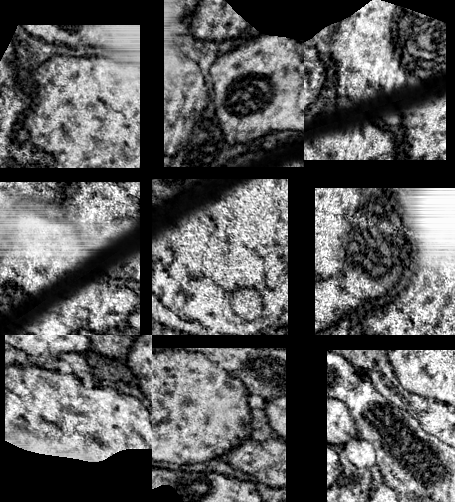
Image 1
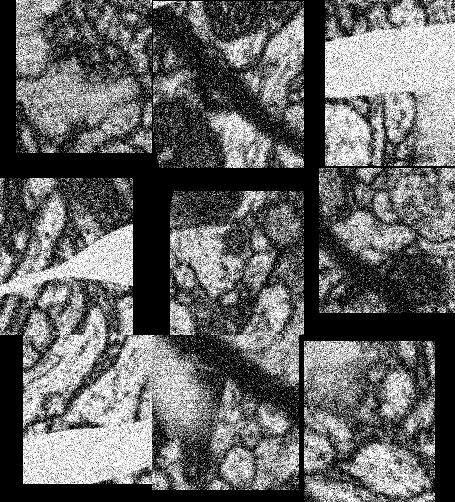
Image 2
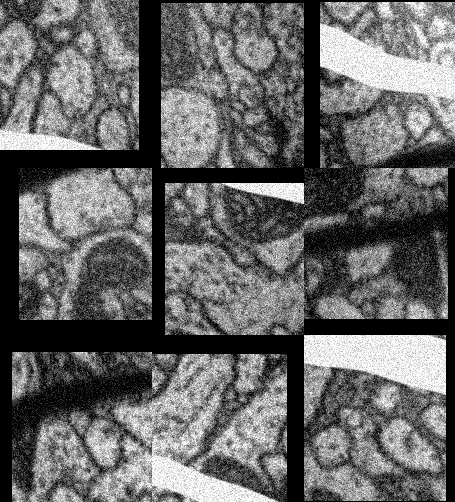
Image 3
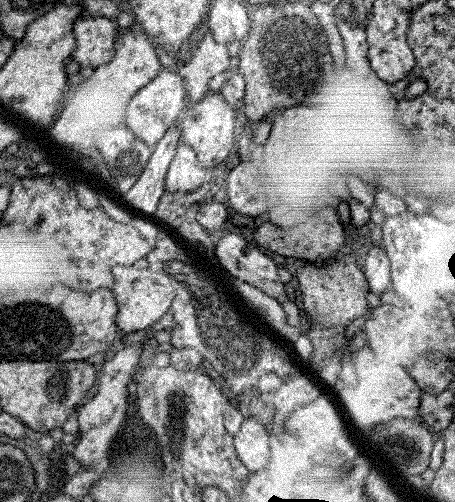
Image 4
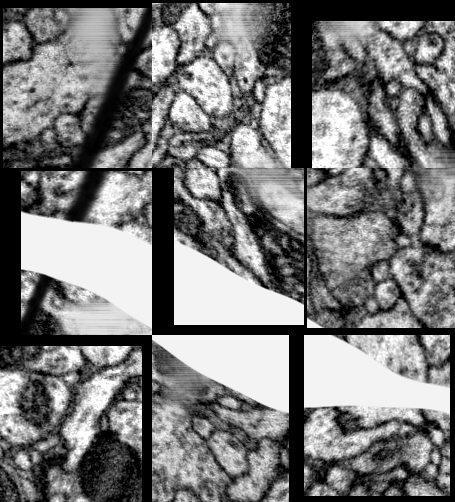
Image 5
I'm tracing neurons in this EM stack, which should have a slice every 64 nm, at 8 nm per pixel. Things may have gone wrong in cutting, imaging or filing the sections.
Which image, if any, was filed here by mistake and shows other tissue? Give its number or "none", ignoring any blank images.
1

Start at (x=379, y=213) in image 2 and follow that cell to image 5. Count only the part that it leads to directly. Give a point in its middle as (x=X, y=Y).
(x=387, y=294)

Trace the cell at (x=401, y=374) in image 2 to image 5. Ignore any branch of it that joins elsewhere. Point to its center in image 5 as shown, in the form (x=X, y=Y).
(x=214, y=158)

